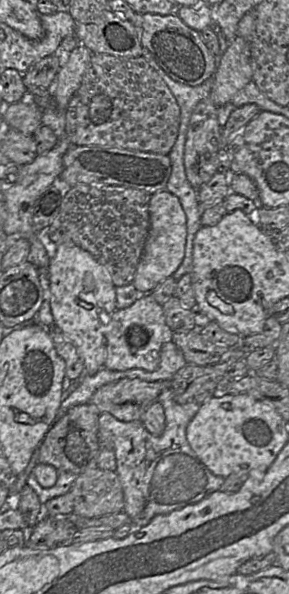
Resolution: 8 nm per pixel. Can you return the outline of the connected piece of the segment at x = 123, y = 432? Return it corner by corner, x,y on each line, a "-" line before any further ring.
165,388
158,396
165,414
165,430
159,436
152,435
141,421
123,422
110,413
100,413
98,419
98,439
101,447
112,449
116,458
116,473
124,495
125,512
132,520
133,529
140,529
160,514
181,509
197,503
214,491
220,490
224,478
214,475
197,457
186,438
186,428
196,415
200,405
196,403
178,404
173,399
170,388

